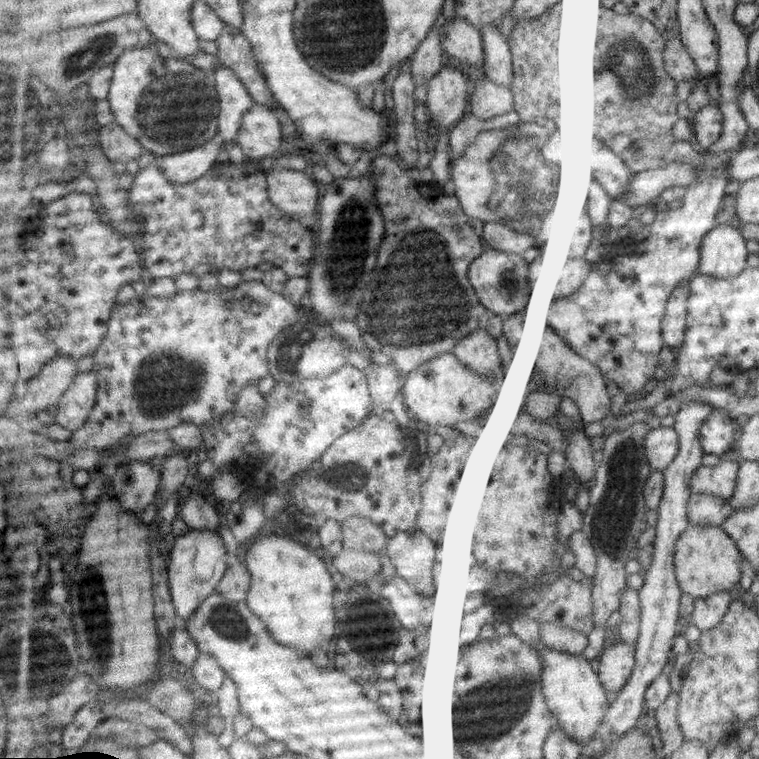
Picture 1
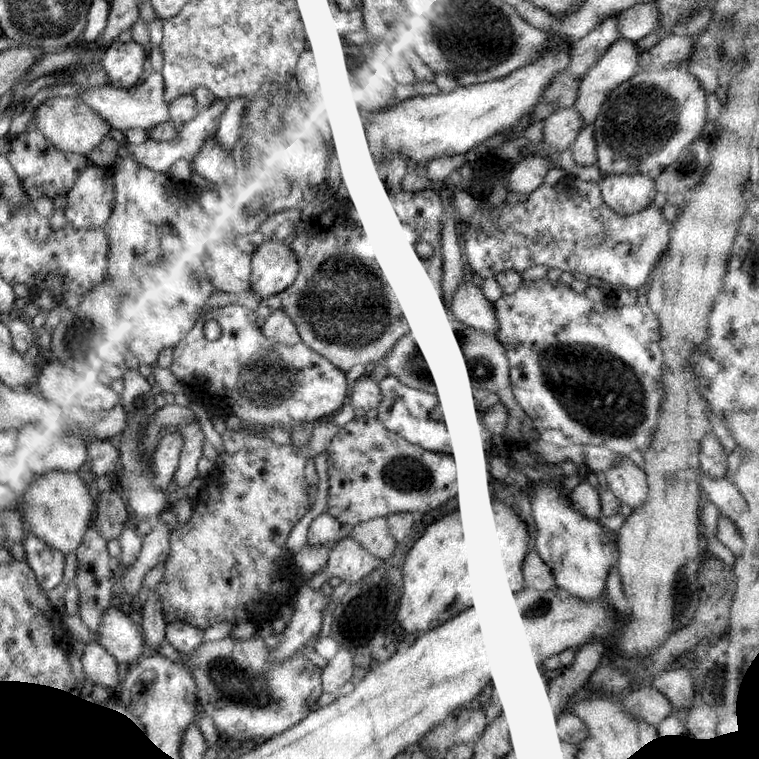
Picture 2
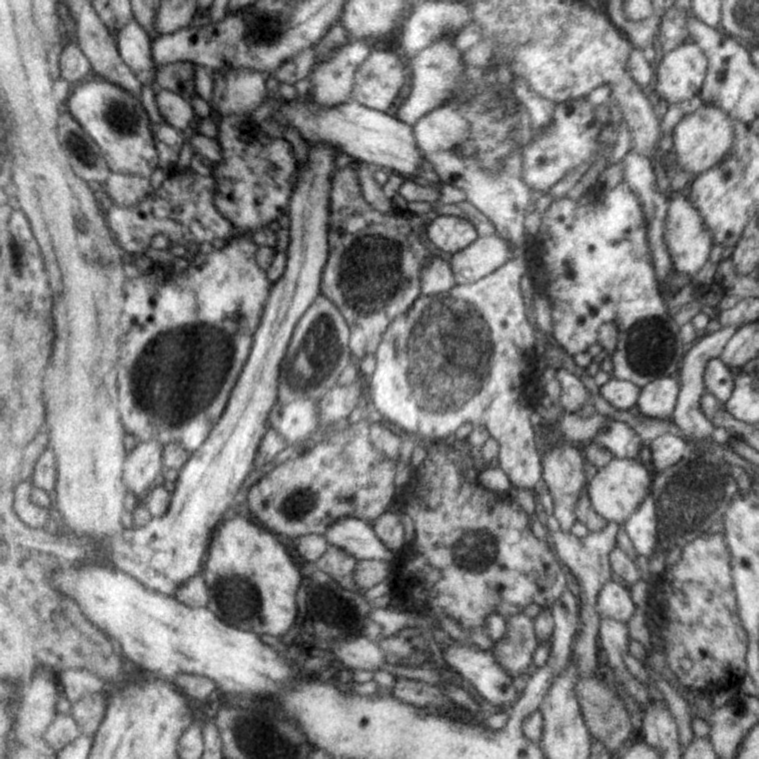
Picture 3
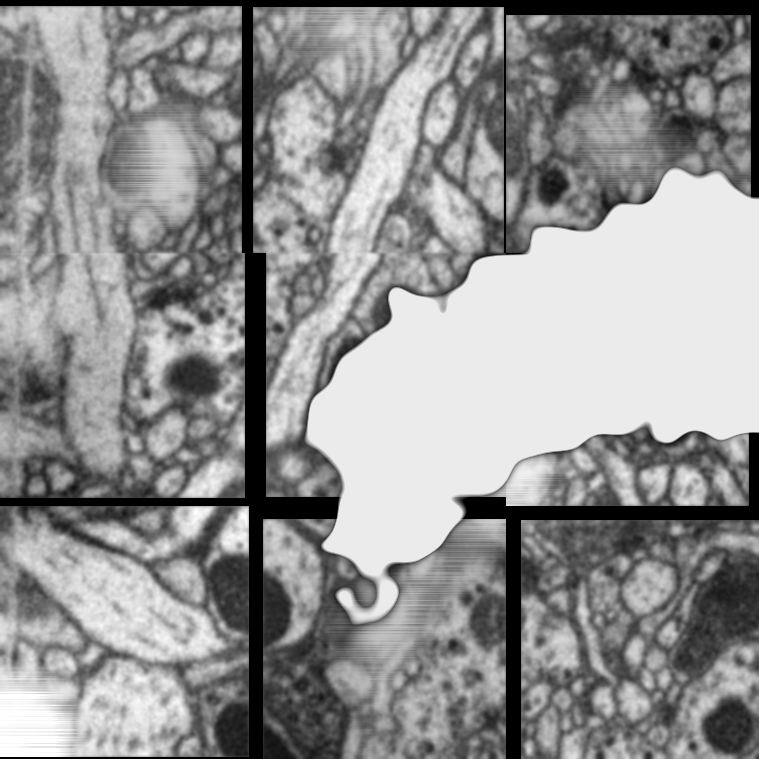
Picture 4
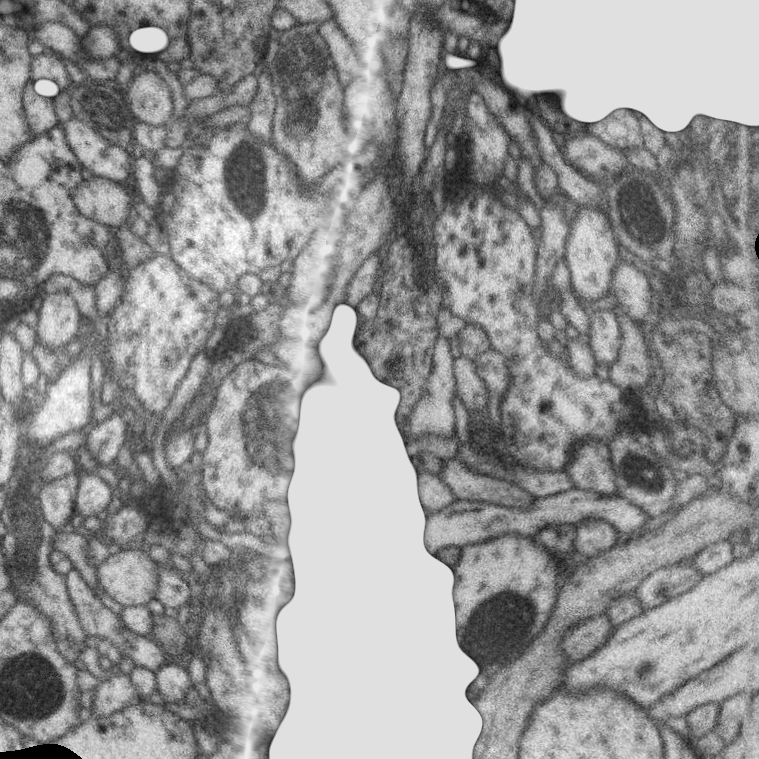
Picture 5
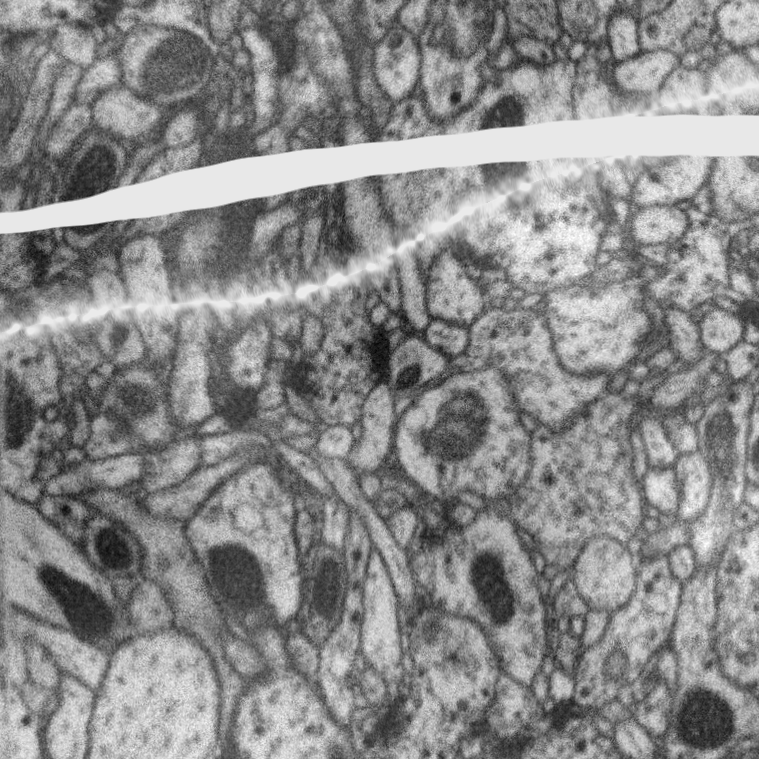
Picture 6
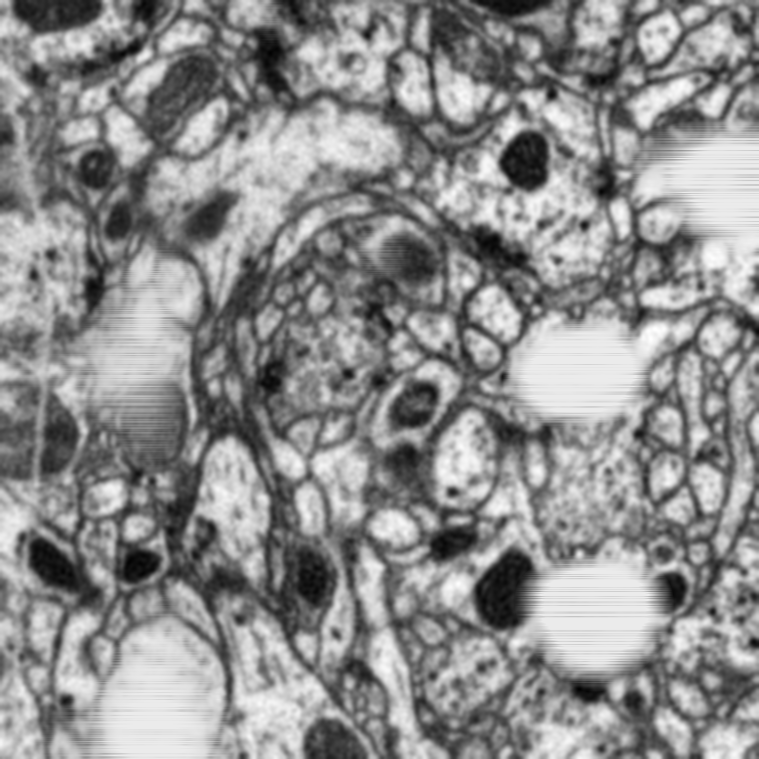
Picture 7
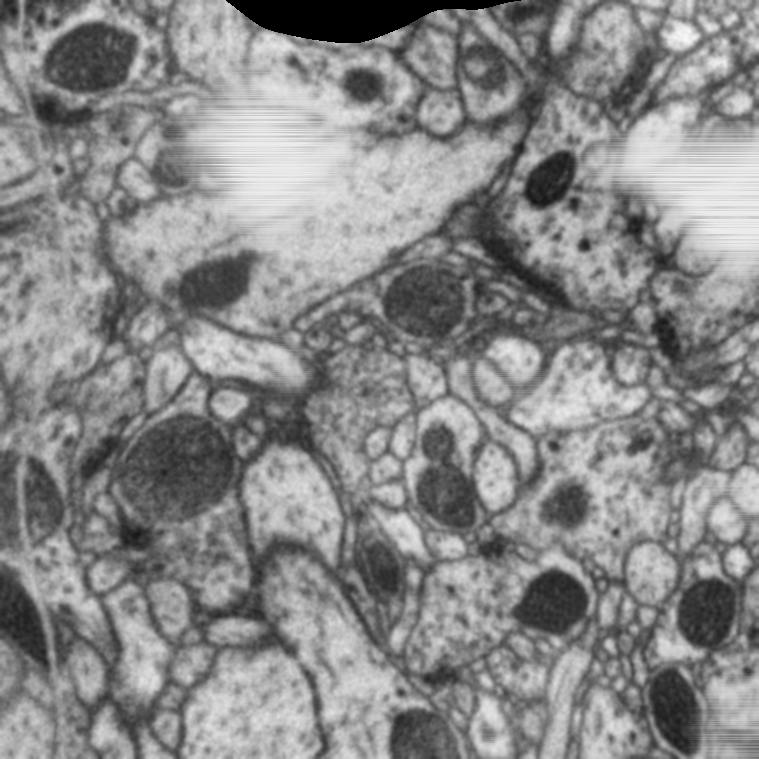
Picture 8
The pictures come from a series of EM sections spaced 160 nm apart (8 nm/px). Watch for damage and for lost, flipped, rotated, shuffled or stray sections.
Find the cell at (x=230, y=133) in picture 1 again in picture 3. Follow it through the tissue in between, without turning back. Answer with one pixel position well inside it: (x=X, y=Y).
(x=135, y=44)

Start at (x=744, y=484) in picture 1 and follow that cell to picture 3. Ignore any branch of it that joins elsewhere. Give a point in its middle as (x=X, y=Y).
(x=668, y=450)

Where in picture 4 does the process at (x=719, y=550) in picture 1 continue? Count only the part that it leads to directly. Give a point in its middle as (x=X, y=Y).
(x=649, y=587)

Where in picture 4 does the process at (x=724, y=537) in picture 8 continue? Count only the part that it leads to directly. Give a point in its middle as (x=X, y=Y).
(x=655, y=481)

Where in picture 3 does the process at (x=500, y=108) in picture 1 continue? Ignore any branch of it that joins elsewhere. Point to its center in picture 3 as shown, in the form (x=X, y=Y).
(x=437, y=66)

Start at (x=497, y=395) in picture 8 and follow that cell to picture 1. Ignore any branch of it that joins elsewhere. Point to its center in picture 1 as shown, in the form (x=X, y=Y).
(x=501, y=279)

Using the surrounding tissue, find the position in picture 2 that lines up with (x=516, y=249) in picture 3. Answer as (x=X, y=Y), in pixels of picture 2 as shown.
(x=214, y=275)

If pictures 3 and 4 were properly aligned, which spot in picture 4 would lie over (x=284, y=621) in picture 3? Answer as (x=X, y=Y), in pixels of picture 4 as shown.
(x=305, y=646)

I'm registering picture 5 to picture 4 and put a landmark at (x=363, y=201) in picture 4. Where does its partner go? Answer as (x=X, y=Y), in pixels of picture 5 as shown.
(x=419, y=226)

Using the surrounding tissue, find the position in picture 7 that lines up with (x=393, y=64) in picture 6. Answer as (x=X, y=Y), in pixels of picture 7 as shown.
(x=412, y=94)

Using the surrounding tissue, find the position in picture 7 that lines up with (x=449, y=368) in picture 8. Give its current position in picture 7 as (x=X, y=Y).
(x=434, y=339)

